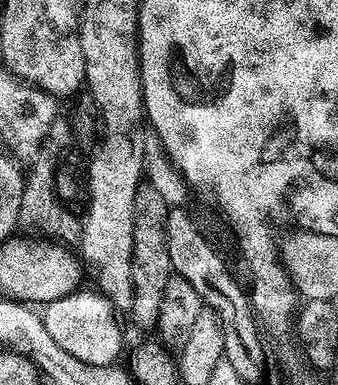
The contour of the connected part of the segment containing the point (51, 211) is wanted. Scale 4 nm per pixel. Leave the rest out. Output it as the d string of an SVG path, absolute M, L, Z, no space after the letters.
M57 115L51 123L51 131L46 135L45 141L39 147L35 156L32 156L30 160L30 167L27 168L23 189L21 195L21 209L19 210L19 222L21 227L31 229L33 233L39 234L44 238L58 241L60 244L67 246L68 248L75 249L82 244L83 237L83 224L82 220L76 215L76 217L61 203L57 195L57 165L59 159L63 155L63 149L69 149L73 144L71 126L69 126L69 120L66 116Z

